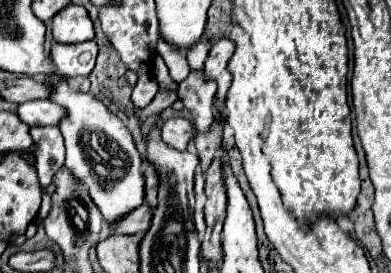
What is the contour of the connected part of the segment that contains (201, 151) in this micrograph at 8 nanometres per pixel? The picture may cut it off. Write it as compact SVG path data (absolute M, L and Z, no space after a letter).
M214 123L212 129L210 129L206 135L196 133L196 137L194 137L194 145L196 145L198 157L200 157L200 167L202 167L202 171L208 169L208 165L212 163L216 151L220 149L220 143L222 143L222 141L220 141L220 139L222 139L220 127L222 127L220 123Z

